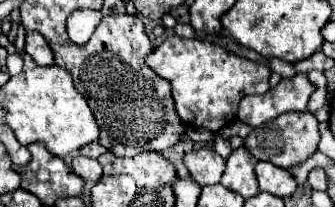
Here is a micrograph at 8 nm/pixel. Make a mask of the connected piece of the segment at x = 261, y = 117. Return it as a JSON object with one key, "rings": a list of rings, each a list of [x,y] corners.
{"rings":[[[298,73],[290,79],[282,79],[274,89],[264,95],[248,95],[240,101],[238,119],[252,127],[258,127],[286,111],[306,111],[308,97],[316,91],[308,75]]]}

